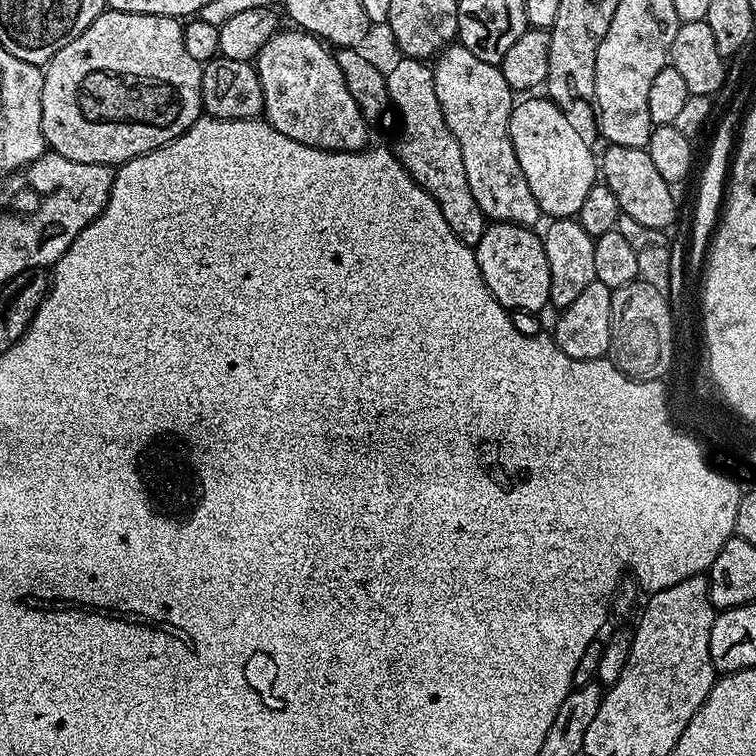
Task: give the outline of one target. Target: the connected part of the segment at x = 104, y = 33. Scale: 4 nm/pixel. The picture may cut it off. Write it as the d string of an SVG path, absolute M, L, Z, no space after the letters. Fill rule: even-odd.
M105 10L100 17L90 25L74 42L62 46L58 54L48 61L43 69L44 81L42 82L42 134L45 145L51 151L58 153L62 158L70 158L74 162L86 162L87 164L107 164L119 166L136 156L144 156L148 152L157 151L164 144L173 143L184 135L187 128L192 127L195 120L201 119L200 91L202 90L202 64L190 55L186 50L184 41L184 24L174 16L155 16L154 14L130 14L129 12L114 12Z

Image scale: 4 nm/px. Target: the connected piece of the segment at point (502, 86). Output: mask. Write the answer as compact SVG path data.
M453 42L435 57L431 69L446 126L450 126L450 134L454 134L458 142L458 150L462 150L466 179L482 214L492 222L536 226L542 220L542 213L534 194L530 194L526 174L522 174L522 166L518 166L508 137L514 93L499 67L474 58L463 44Z

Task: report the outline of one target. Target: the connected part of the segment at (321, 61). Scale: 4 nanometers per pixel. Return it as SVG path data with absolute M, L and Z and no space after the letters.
M277 31L276 35L268 41L267 46L257 54L254 61L262 86L263 119L267 120L270 126L274 126L278 134L286 134L286 138L294 138L294 142L302 142L311 148L321 148L327 152L359 152L369 147L370 125L360 113L358 102L354 102L354 97L346 86L346 78L329 45L310 32L291 31Z

